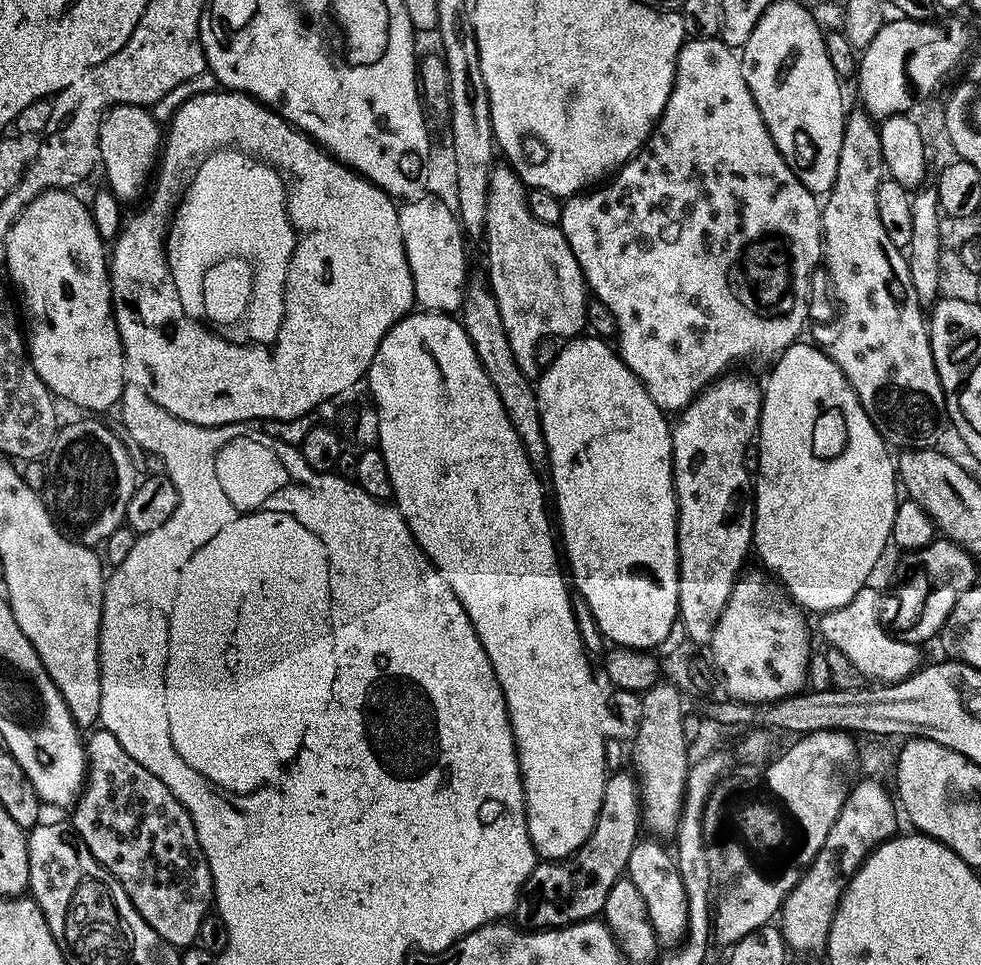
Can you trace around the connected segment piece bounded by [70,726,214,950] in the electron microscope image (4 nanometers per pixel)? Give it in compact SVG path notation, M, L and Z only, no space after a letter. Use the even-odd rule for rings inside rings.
M102 726L92 734L86 740L88 771L84 777L84 790L71 809L70 823L80 836L81 844L86 845L94 859L124 887L134 910L142 914L144 921L173 948L193 947L199 941L196 939L208 911L211 913L214 908L210 866L200 851L194 822L170 786L166 786L162 778L154 778L142 762L134 762L134 758L122 750L114 734Z

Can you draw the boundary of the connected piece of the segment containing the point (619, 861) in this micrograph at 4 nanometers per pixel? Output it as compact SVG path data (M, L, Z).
M613 771L609 775L606 786L602 790L602 806L598 810L594 830L590 838L586 838L584 845L571 856L564 857L563 860L550 860L543 866L537 866L524 883L522 895L518 901L518 912L532 923L529 925L533 929L561 928L567 924L577 924L583 920L599 917L603 913L606 906L606 894L610 894L610 886L614 886L614 882L627 873L630 852L634 850L634 846L642 836L640 781L631 771L628 772Z

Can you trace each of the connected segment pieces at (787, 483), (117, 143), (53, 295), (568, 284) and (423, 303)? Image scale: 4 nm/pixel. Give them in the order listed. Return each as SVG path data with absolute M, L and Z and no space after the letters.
M797 342L791 344L787 350L781 352L771 365L772 373L768 381L762 384L762 399L760 401L760 427L758 429L758 459L754 469L754 519L752 522L752 543L754 545L754 556L761 560L763 571L771 574L782 585L788 593L792 603L800 605L801 609L809 613L823 614L844 607L858 590L862 590L874 562L878 559L884 547L890 543L892 538L892 527L894 526L894 514L898 503L896 488L898 492L898 471L894 463L893 453L889 445L880 437L880 432L870 422L862 402L858 402L858 394L846 382L842 370L828 356L825 349L815 343L804 344Z
M115 104L104 113L100 123L100 164L104 176L108 179L107 187L120 202L132 200L140 191L145 191L144 183L149 183L154 169L158 164L158 157L162 151L162 128L156 125L156 120L151 116L147 107L138 104Z
M51 188L48 192L38 194L38 198L26 205L22 214L18 214L12 223L4 240L6 254L2 260L8 263L7 275L18 296L20 291L19 299L22 304L24 299L28 307L26 328L30 335L26 343L28 357L32 360L38 378L46 382L53 396L76 403L85 413L100 414L96 412L115 409L124 392L124 347L118 334L116 315L112 313L112 281L106 243L95 229L89 205L85 201L83 204L76 194L75 191L62 188Z
M504 162L497 163L490 174L482 240L488 243L486 283L498 302L498 314L502 314L502 326L506 326L506 338L510 338L510 351L518 362L518 370L529 378L535 377L538 372L536 347L542 338L576 338L588 328L590 289L584 280L582 266L578 266L578 258L574 258L574 250L570 250L570 242L566 242L564 231L557 225L538 222L538 218L530 214L526 185Z
M425 194L399 207L399 230L407 254L417 305L425 311L452 314L463 307L466 278L466 238L459 217L436 196Z

